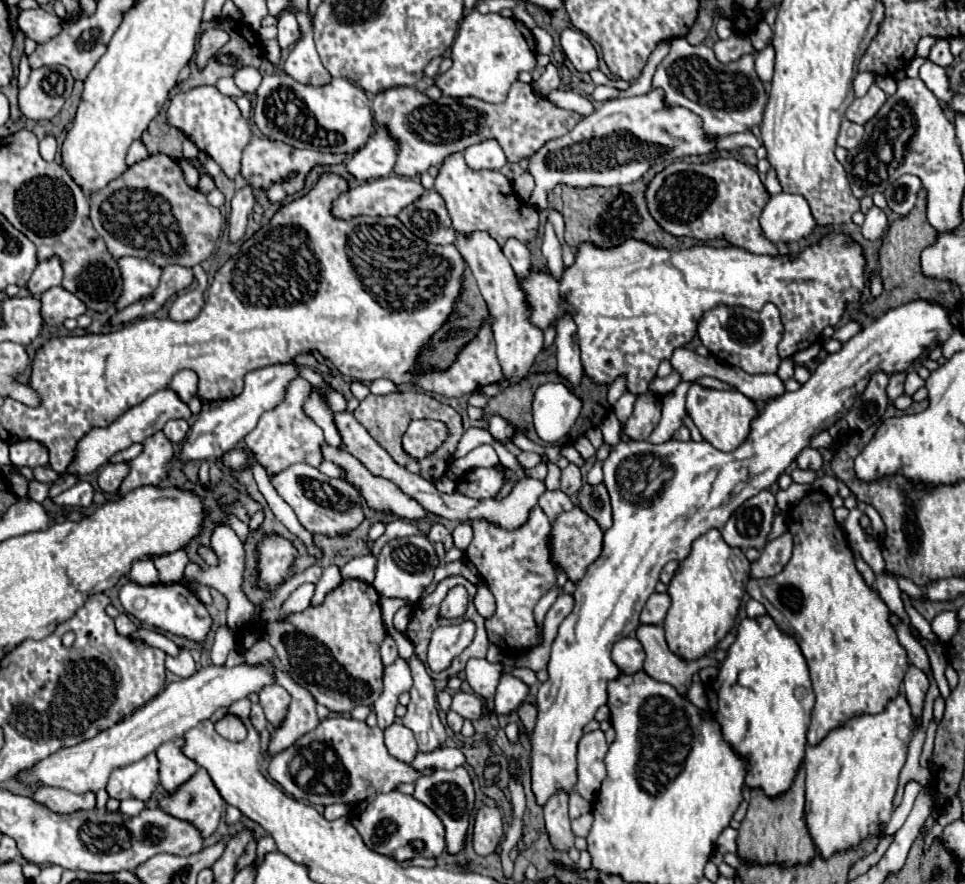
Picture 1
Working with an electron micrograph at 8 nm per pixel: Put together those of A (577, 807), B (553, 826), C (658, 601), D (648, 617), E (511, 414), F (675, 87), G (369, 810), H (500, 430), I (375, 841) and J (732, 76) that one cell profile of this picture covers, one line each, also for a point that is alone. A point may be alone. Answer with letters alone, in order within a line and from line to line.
A
B
C D
E
F J
G I
H

